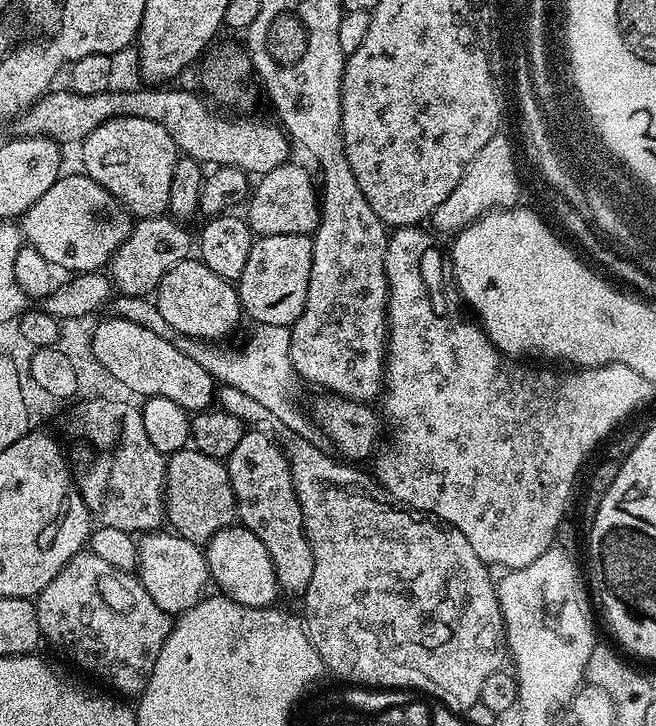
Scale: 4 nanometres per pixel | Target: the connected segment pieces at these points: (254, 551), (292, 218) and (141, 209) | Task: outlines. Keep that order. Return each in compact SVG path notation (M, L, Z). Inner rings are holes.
M233 526L218 530L208 539L203 549L208 563L210 580L217 584L219 591L229 600L238 602L242 606L255 608L270 608L277 603L278 581L274 562L270 562L270 554L266 554L266 546L258 542L258 538L249 528Z
M295 162L280 164L274 170L259 177L251 189L247 204L248 226L257 237L270 234L306 236L315 233L320 224L320 198L317 181L315 184L311 174L302 165L295 164Z
M115 116L91 132L82 142L83 171L102 186L136 218L167 213L170 178L178 159L176 143L150 118Z

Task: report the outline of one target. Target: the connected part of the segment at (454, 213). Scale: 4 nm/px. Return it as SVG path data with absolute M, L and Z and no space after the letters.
M498 134L474 154L474 162L466 166L466 174L458 186L454 186L454 194L438 206L438 210L433 212L430 220L436 223L444 232L455 234L461 228L471 224L483 216L485 212L491 212L498 208L511 208L517 203L516 195L520 192L520 180L516 177L516 156L512 153L512 144L504 137L504 134Z

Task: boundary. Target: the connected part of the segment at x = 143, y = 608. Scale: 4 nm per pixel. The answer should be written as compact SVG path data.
M85 550L74 558L70 558L70 562L66 562L66 566L62 566L62 570L58 570L58 574L48 583L46 590L42 590L39 596L35 597L34 603L36 605L36 618L40 627L41 637L47 643L49 640L58 651L65 652L82 671L93 672L98 679L105 680L113 688L109 689L121 697L133 696L133 698L136 698L143 693L145 686L148 685L150 674L154 670L154 662L158 658L158 654L162 650L166 638L172 633L172 625L174 623L173 617L158 608L154 600L150 598L150 594L146 592L133 573L118 570L114 566L110 566L110 562L102 562L102 558L98 558L90 550Z

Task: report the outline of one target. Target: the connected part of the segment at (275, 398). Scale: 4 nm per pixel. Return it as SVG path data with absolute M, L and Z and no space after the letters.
M256 324L253 329L252 337L241 348L232 351L224 350L212 342L189 340L180 332L172 332L170 339L174 346L178 346L178 350L194 358L202 370L209 372L213 380L221 385L234 386L234 390L242 390L242 394L262 402L262 406L268 407L280 419L282 426L290 426L290 430L302 438L312 440L315 432L318 432L317 425L313 417L309 413L308 417L296 401L298 377L290 358L291 327Z

